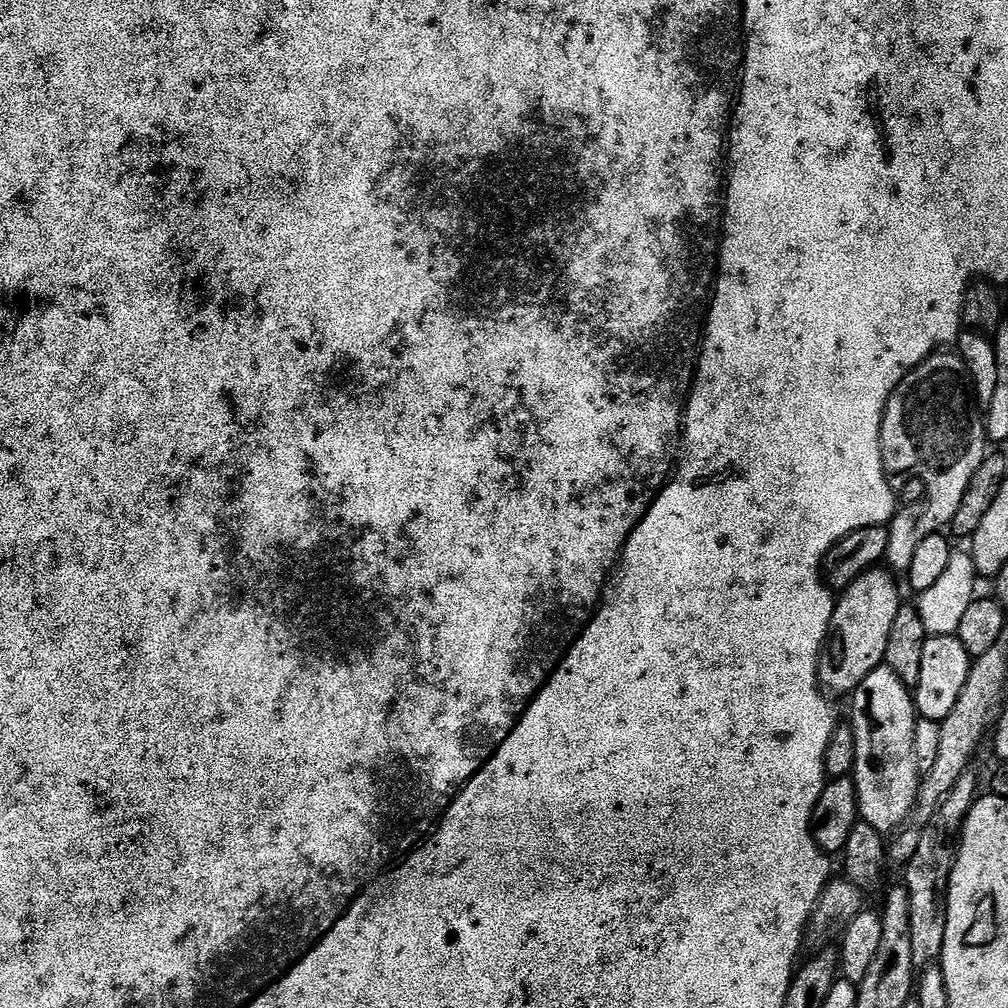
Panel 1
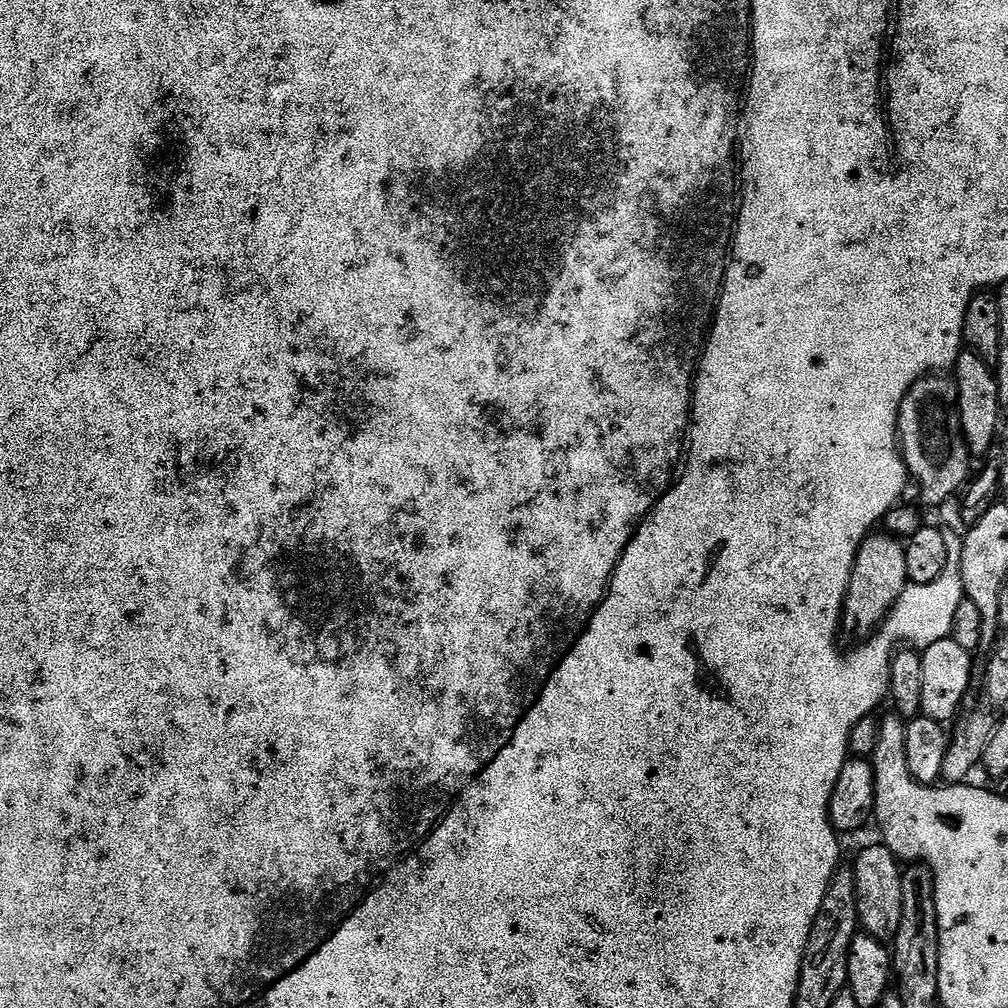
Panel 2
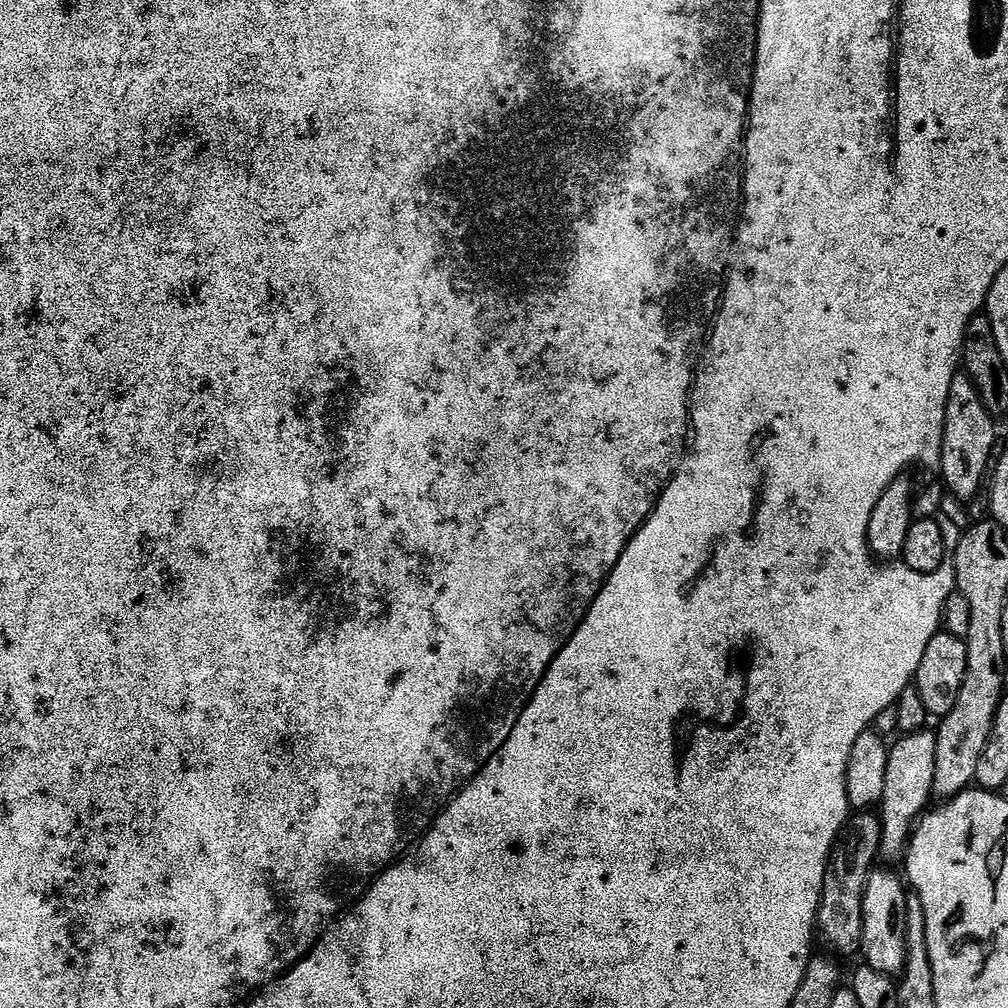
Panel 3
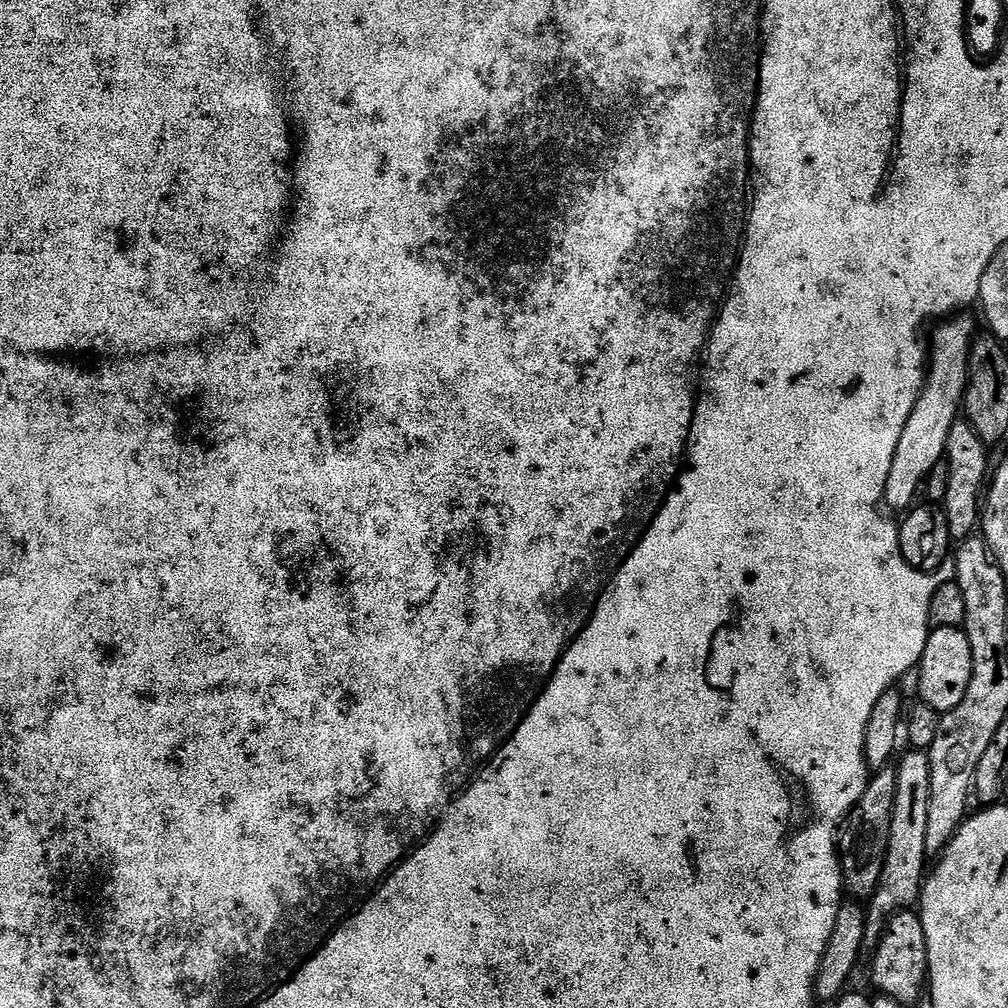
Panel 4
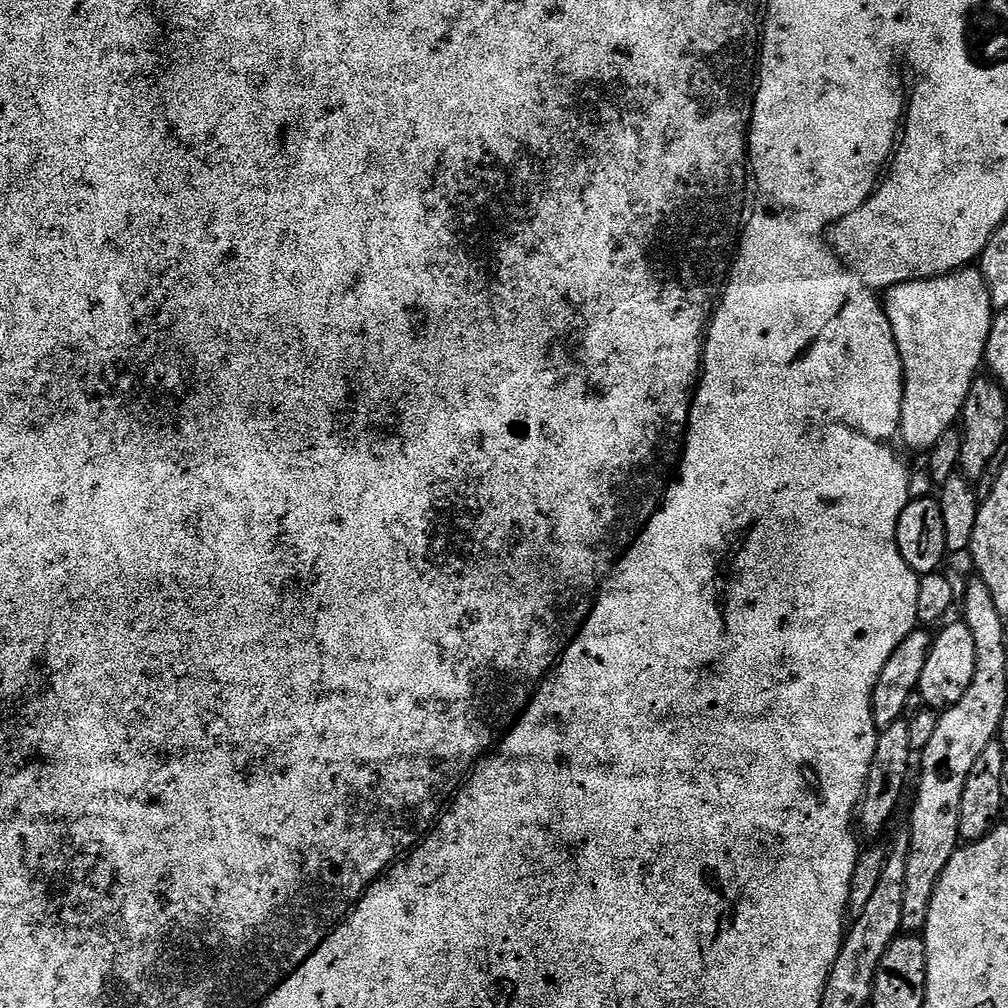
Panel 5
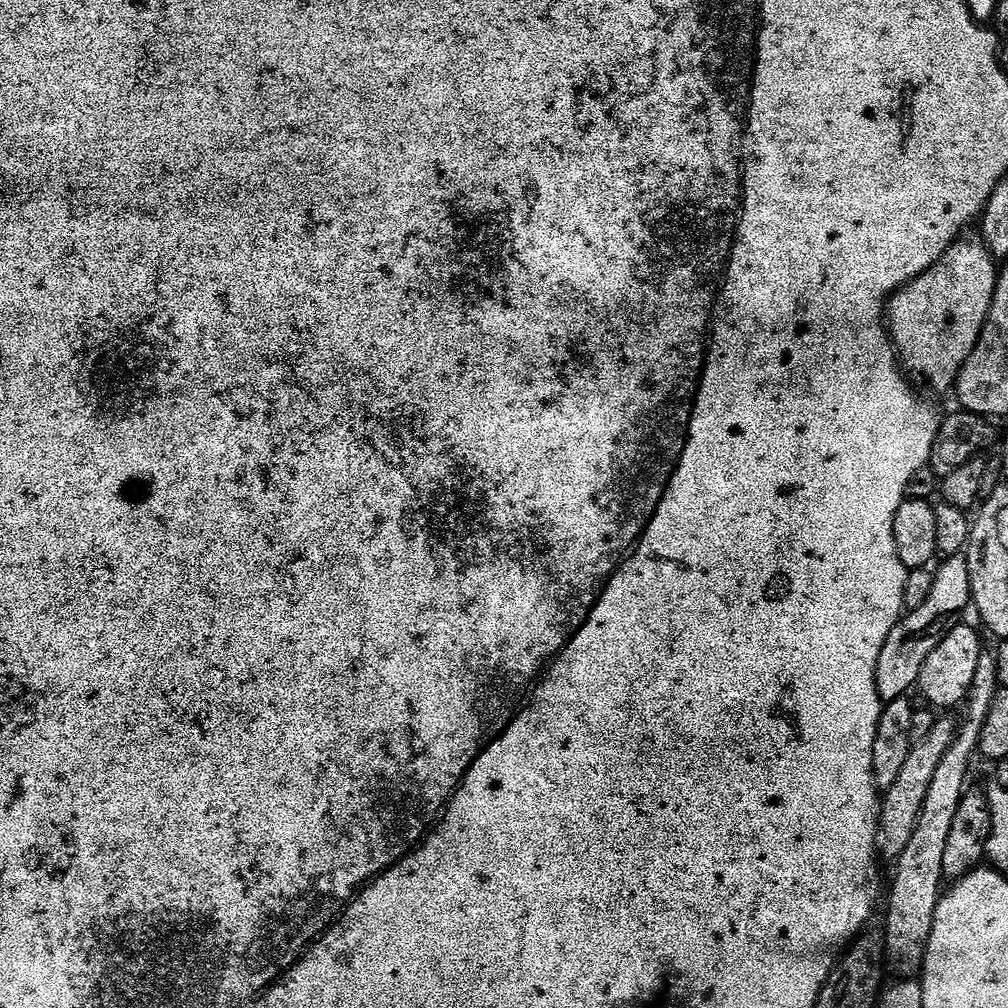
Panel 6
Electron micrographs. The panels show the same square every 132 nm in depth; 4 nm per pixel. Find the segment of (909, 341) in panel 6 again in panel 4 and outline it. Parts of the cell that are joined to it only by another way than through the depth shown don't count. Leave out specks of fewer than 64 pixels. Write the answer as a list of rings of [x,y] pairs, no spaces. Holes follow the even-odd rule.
[[[956,314],[935,325],[936,333],[932,336],[932,344],[930,340],[930,363],[926,368],[924,388],[920,391],[918,402],[902,430],[902,438],[898,438],[898,450],[894,450],[894,462],[890,462],[890,474],[886,478],[886,486],[884,487],[883,503],[887,507],[889,504],[896,512],[903,513],[913,507],[914,501],[912,499],[915,498],[916,491],[919,488],[921,491],[930,470],[934,470],[934,466],[944,460],[946,438],[950,434],[952,425],[957,423],[958,417],[961,415],[964,392],[968,388],[968,355],[974,339],[972,320],[964,315],[968,314]]]

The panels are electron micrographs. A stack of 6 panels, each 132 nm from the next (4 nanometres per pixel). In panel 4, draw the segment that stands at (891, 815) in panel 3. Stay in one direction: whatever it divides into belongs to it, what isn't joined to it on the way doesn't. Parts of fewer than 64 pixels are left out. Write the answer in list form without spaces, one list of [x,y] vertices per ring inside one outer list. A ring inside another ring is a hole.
[[[908,750],[901,758],[900,765],[895,765],[894,771],[896,793],[892,806],[892,821],[888,831],[888,842],[882,853],[882,863],[878,868],[880,877],[876,883],[876,891],[870,897],[872,912],[870,908],[866,916],[869,925],[883,925],[886,918],[891,917],[897,910],[907,909],[919,901],[922,877],[926,872],[924,859],[929,855],[926,850],[926,818],[930,794],[927,751]]]

